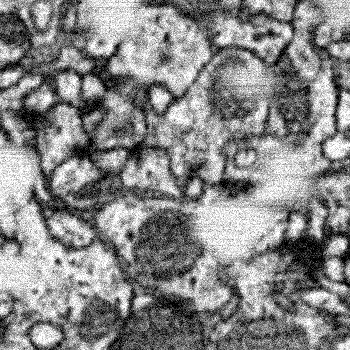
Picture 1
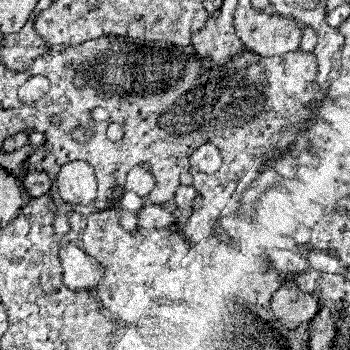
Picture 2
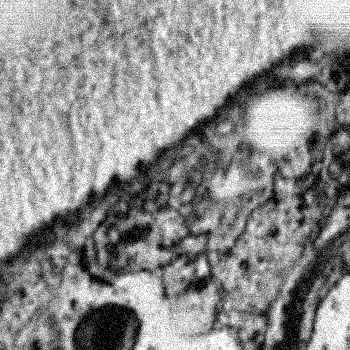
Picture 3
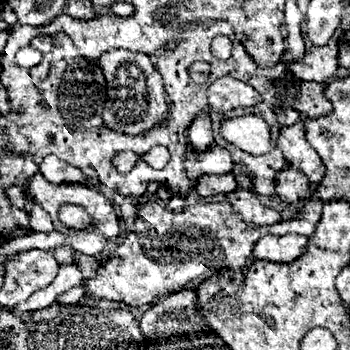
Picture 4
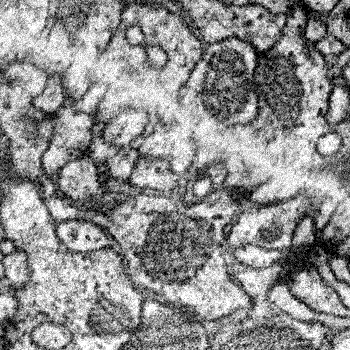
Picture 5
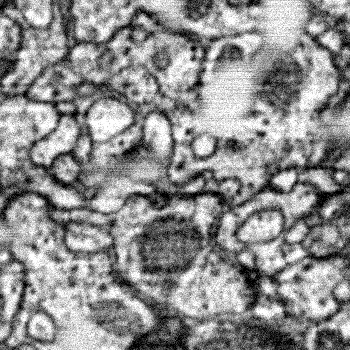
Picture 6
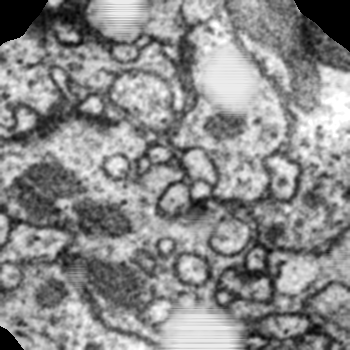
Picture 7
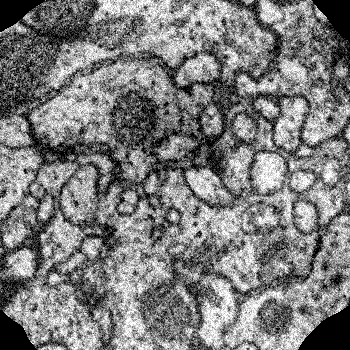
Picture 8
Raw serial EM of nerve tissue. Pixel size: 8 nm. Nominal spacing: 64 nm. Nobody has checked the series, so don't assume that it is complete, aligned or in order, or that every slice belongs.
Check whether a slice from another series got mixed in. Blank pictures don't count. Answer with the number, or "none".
3

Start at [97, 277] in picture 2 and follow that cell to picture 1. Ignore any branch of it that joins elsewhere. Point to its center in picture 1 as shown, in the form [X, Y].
[73, 231]

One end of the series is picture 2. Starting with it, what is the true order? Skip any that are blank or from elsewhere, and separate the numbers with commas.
2, 7, 8, 6, 4, 5, 1

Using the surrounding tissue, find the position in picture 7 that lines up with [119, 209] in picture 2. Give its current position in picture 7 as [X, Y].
[214, 189]

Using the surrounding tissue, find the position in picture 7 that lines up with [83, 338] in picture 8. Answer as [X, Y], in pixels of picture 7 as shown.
[1, 107]

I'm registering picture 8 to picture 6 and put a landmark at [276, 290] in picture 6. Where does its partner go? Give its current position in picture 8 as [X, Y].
[23, 154]

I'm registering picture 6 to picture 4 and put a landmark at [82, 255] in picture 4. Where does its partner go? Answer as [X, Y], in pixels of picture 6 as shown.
[255, 267]

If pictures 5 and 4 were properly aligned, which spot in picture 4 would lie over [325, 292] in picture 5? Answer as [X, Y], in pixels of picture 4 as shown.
[18, 277]

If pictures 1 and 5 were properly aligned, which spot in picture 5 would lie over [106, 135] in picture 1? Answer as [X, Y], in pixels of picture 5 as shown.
[113, 137]

